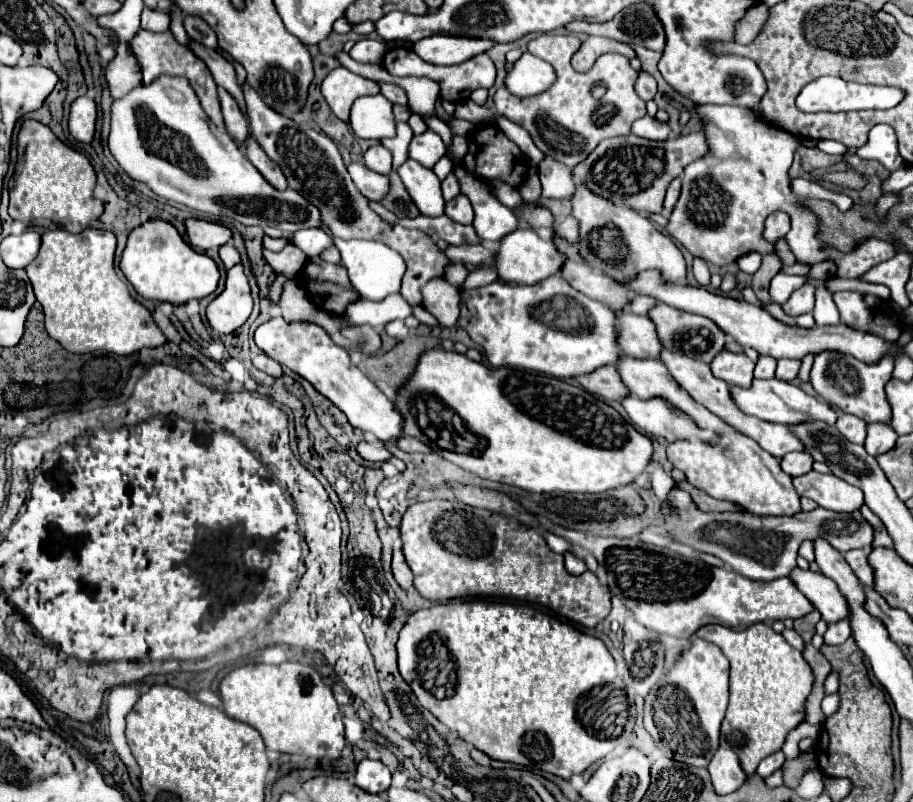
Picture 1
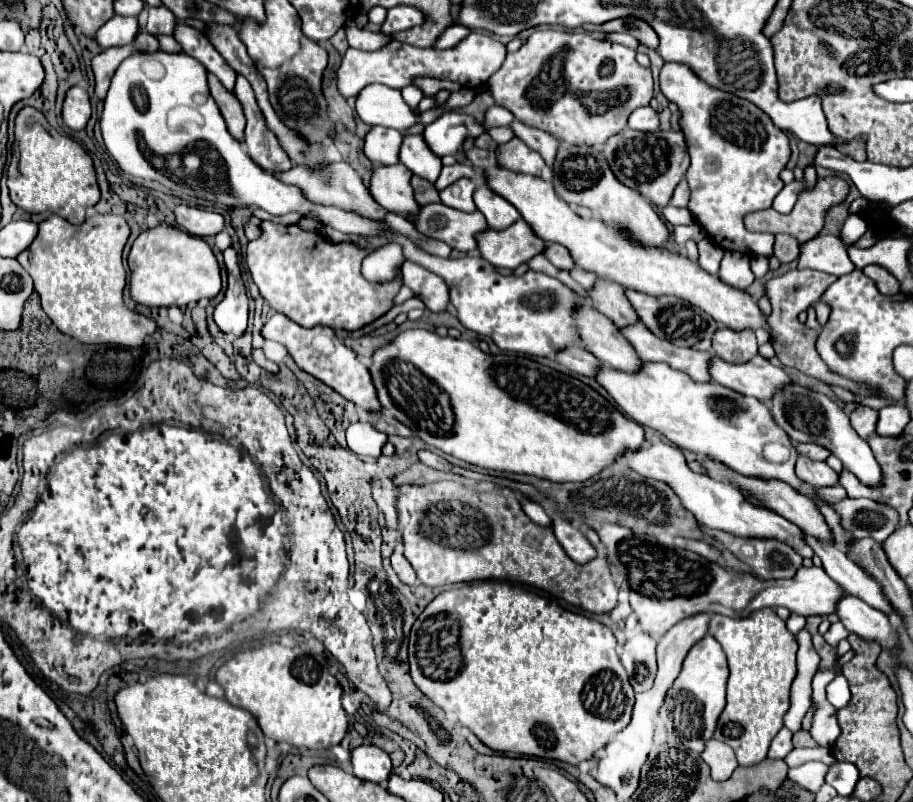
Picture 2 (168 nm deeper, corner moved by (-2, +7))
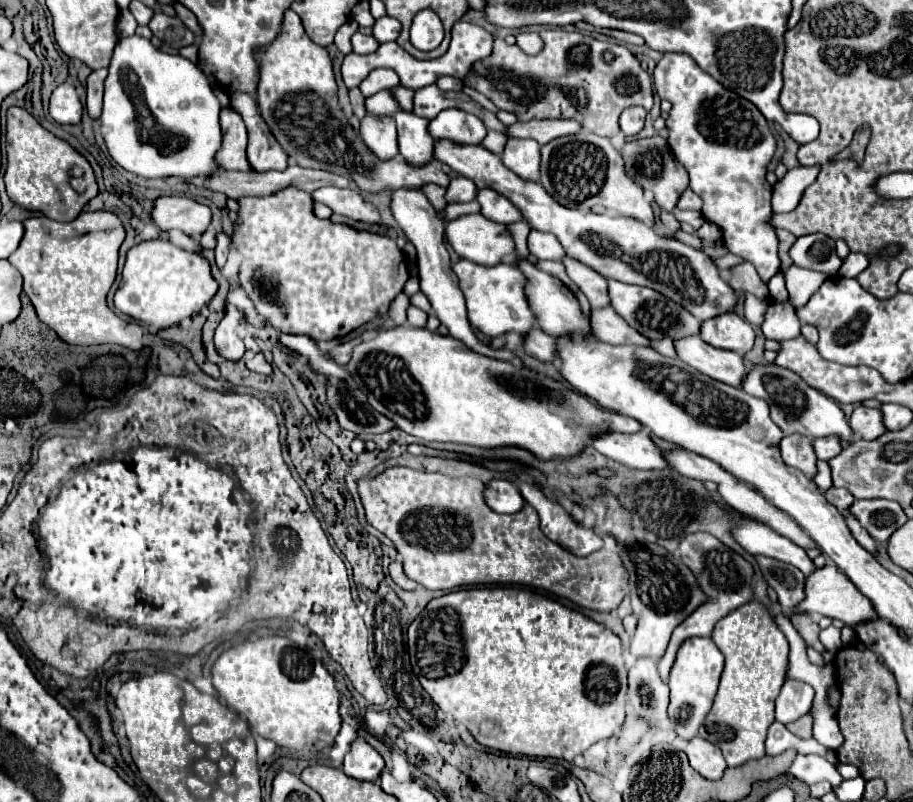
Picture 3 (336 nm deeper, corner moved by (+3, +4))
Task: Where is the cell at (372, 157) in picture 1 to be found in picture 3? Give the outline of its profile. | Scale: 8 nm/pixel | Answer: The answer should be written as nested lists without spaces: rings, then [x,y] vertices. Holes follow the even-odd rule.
[[[365,114],[365,118],[361,120],[361,138],[381,160],[395,158],[399,154],[395,120],[391,116],[387,120],[379,120],[377,116]]]

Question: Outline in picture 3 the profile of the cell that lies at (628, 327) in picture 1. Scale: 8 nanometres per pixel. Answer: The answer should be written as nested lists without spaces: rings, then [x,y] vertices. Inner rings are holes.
[[[563,256],[561,260],[565,264],[567,276],[581,288],[581,292],[589,298],[591,308],[601,308],[609,304],[609,294],[607,294],[607,282],[599,272],[585,268],[583,262],[571,260],[569,256]]]

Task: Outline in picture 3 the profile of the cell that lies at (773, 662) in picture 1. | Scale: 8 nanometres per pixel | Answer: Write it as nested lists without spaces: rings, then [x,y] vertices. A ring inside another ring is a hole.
[[[751,600],[737,610],[729,612],[725,618],[721,618],[713,630],[713,642],[725,656],[725,670],[721,674],[721,684],[715,696],[715,704],[711,712],[707,714],[703,726],[699,728],[699,736],[705,740],[711,740],[717,744],[727,760],[727,766],[741,766],[747,760],[755,760],[765,756],[765,732],[769,724],[775,722],[775,698],[785,682],[785,668],[787,668],[787,654],[789,644],[783,632],[773,622],[773,616],[767,612],[763,604],[757,600]]]

